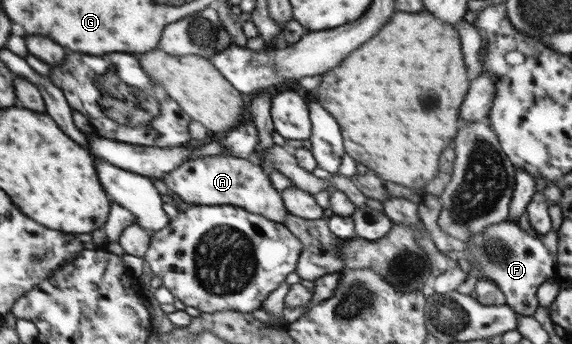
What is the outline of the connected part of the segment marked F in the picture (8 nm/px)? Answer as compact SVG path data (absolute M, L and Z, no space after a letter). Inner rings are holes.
M502 220L500 223L486 226L480 233L471 233L464 241L468 250L458 253L460 257L470 257L474 263L482 267L482 275L493 281L503 293L505 305L515 313L531 316L536 303L536 289L541 283L554 279L554 257L548 255L548 251L542 247L542 243L536 239L534 233L518 233L516 221Z

